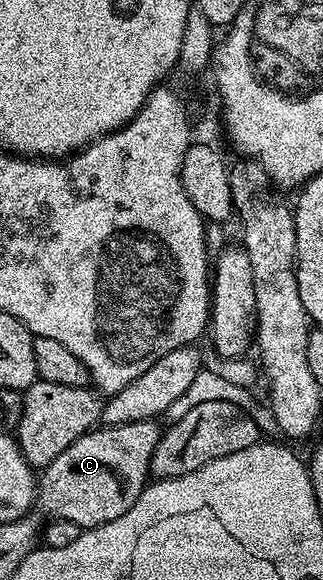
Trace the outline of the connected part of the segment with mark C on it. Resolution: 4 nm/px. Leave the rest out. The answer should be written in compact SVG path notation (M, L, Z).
M139 421L118 427L101 425L76 439L40 472L36 480L36 510L41 510L46 520L74 522L82 529L98 527L107 521L115 521L115 517L123 517L123 513L135 505L150 482L151 453L155 453L155 445L161 440L162 433L162 428L157 425L153 421Z

